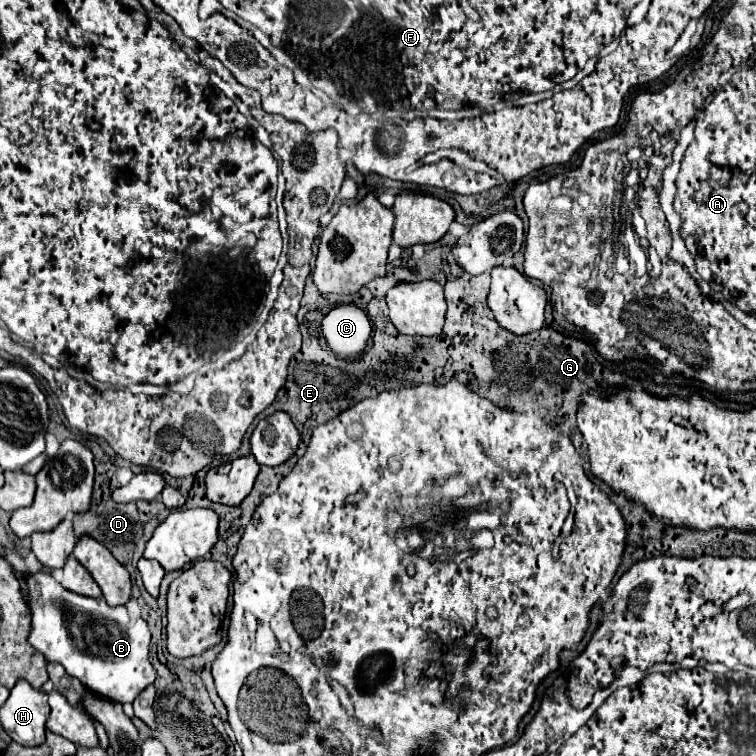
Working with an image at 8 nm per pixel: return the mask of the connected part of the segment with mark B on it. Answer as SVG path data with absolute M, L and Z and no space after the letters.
M45 572L25 576L25 582L31 594L31 612L33 612L29 642L49 662L61 664L67 670L67 674L75 676L87 690L121 704L133 702L149 684L155 682L155 670L149 662L151 632L145 620L141 618L131 620L125 606L111 608L103 598L95 600L73 592L65 592L65 588L59 582L55 582L51 574L45 574Z

